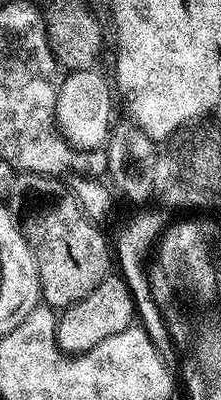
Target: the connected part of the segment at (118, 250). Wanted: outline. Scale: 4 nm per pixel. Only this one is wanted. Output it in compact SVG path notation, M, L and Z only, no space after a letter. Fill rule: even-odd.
M145 207L136 210L135 215L131 216L122 227L117 235L117 239L113 241L113 249L115 257L119 259L120 274L124 277L125 282L128 283L129 290L132 293L133 302L136 314L140 322L149 321L151 331L147 334L151 338L154 348L161 354L172 352L173 342L170 338L170 333L163 333L161 325L159 325L159 318L164 316L162 306L158 305L153 297L151 289L151 281L147 275L146 267L147 261L153 255L157 242L160 240L165 228L169 225L169 218L167 219L166 210L158 207L158 209L149 209Z

